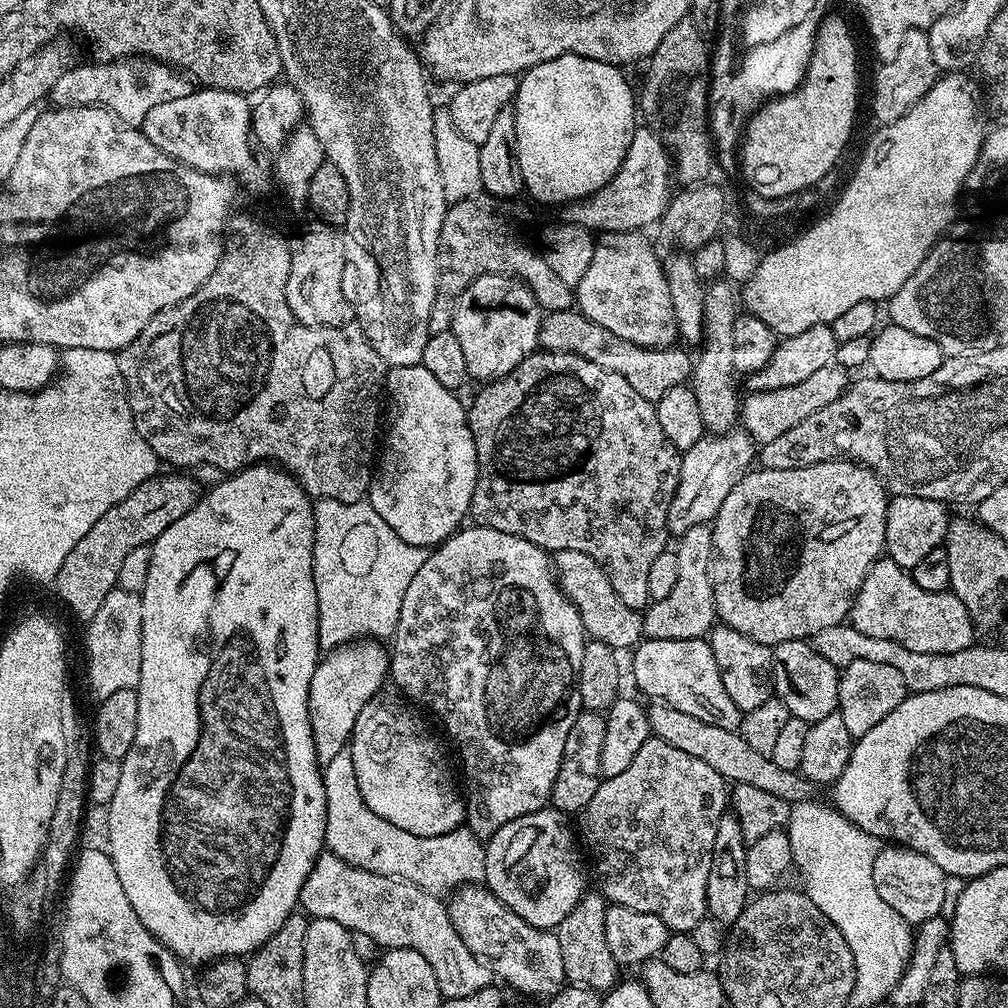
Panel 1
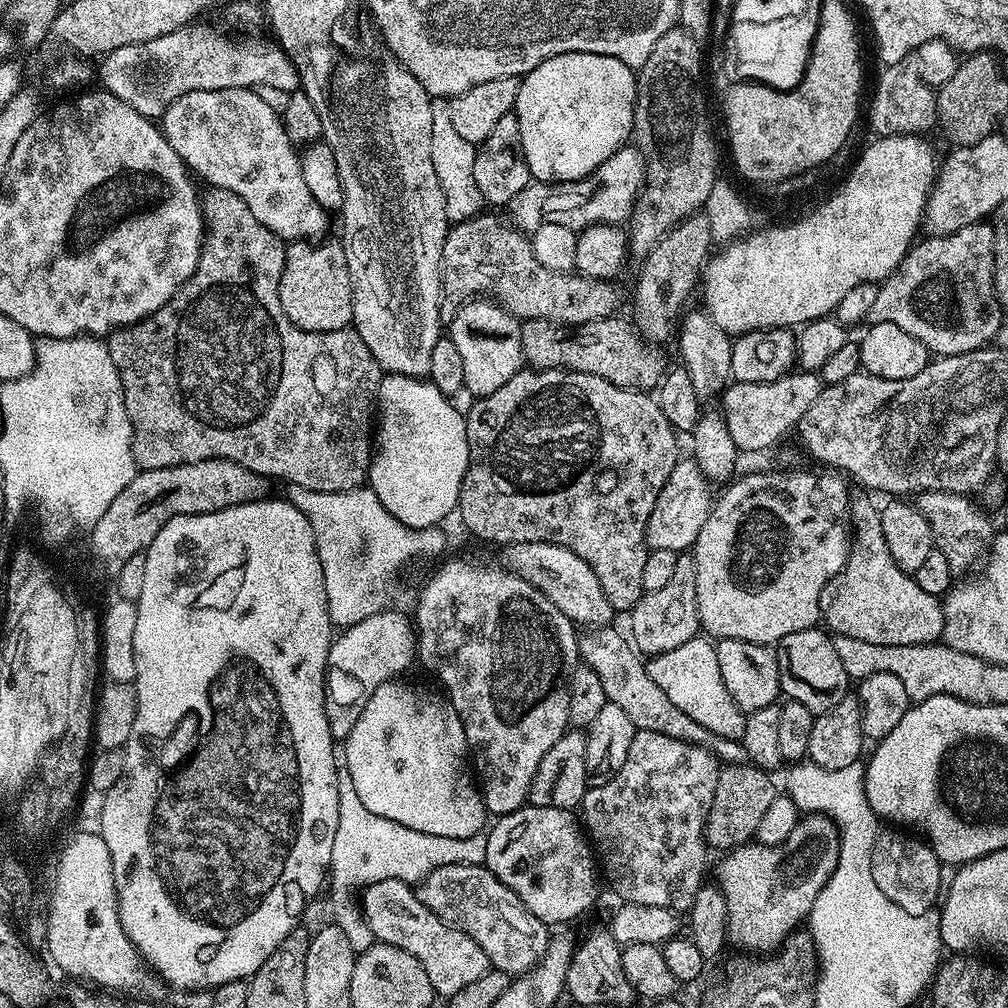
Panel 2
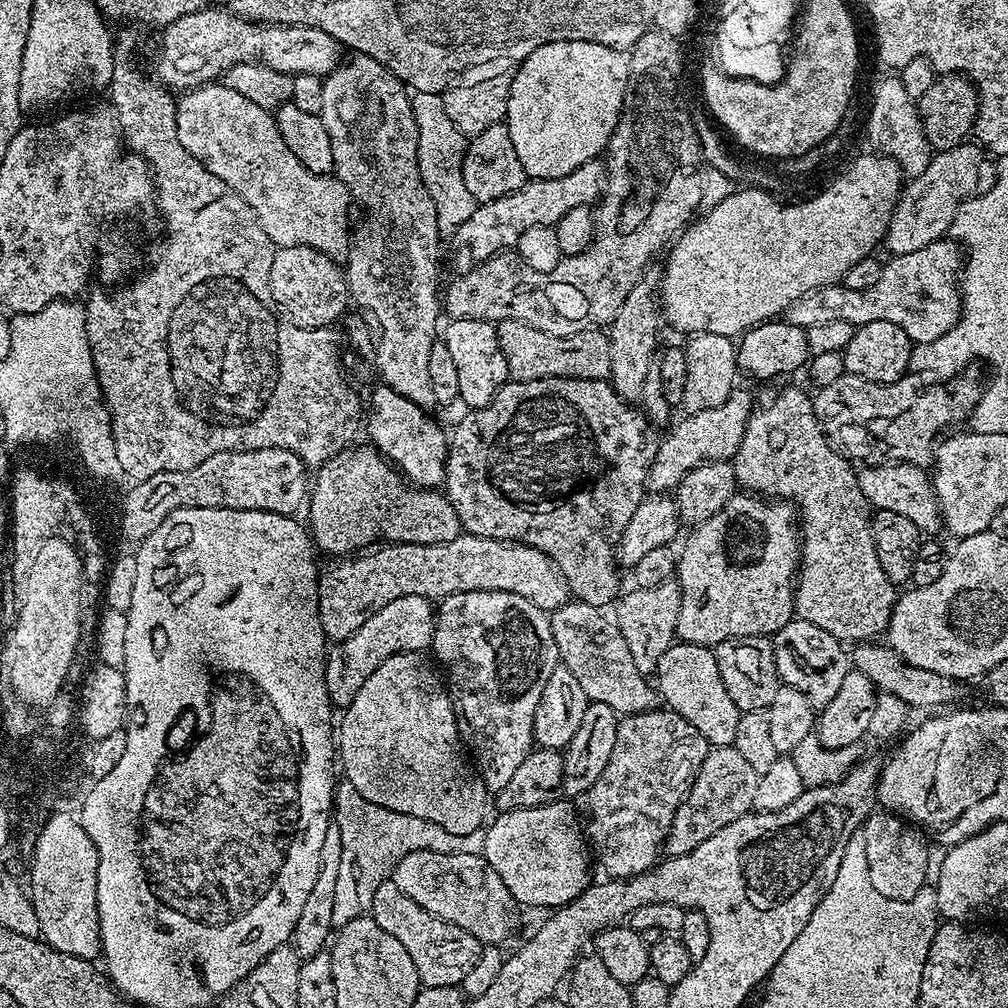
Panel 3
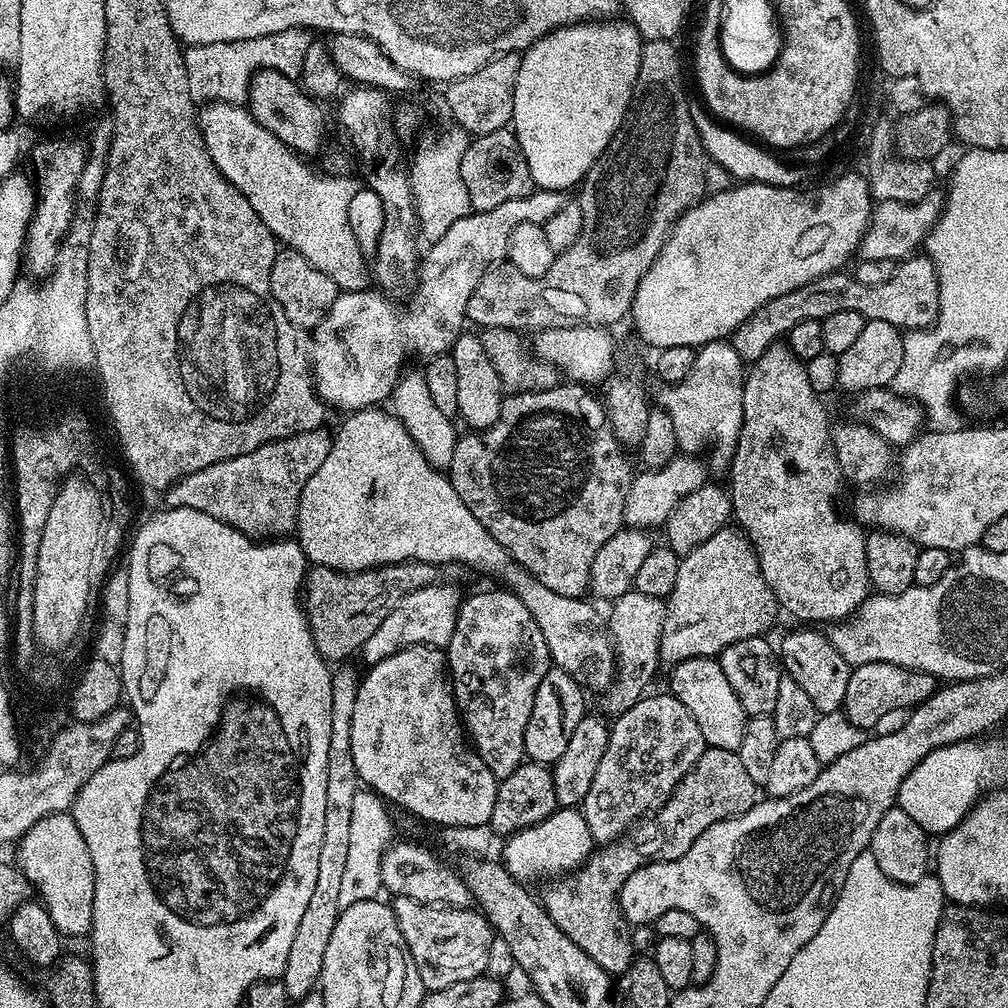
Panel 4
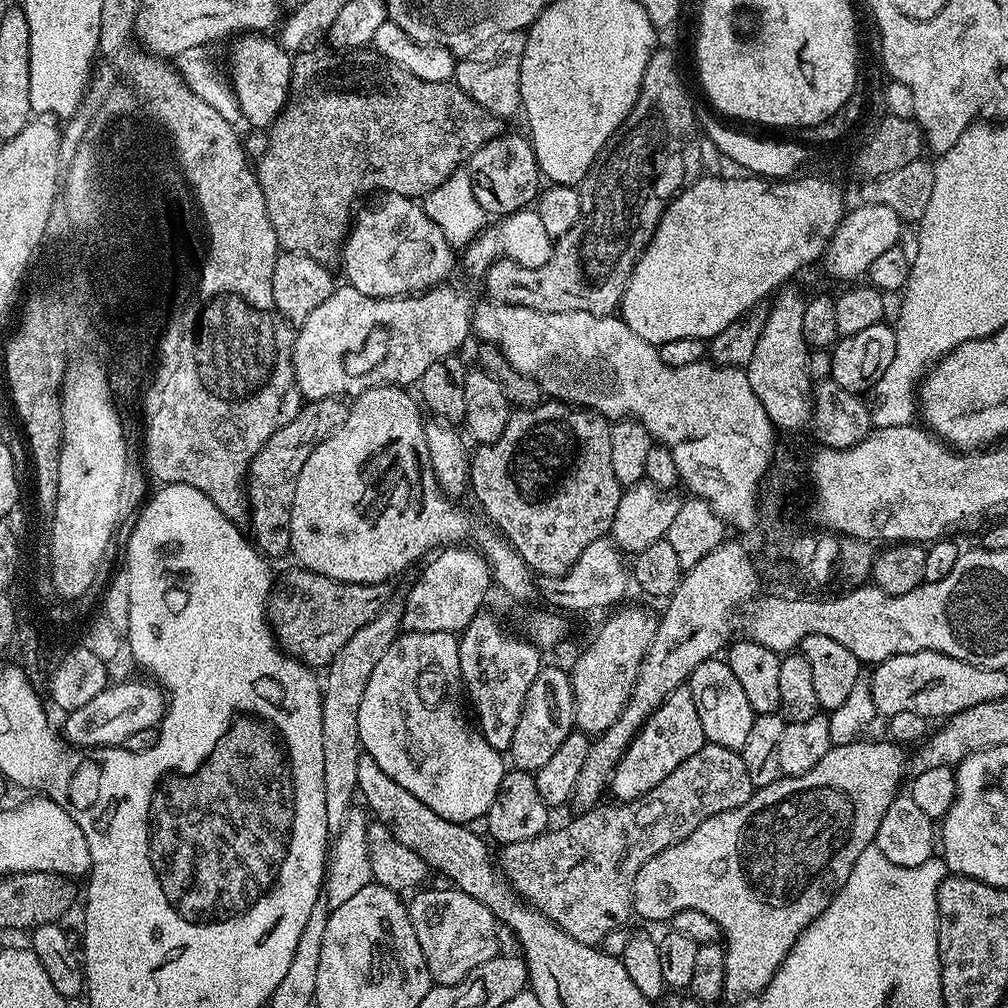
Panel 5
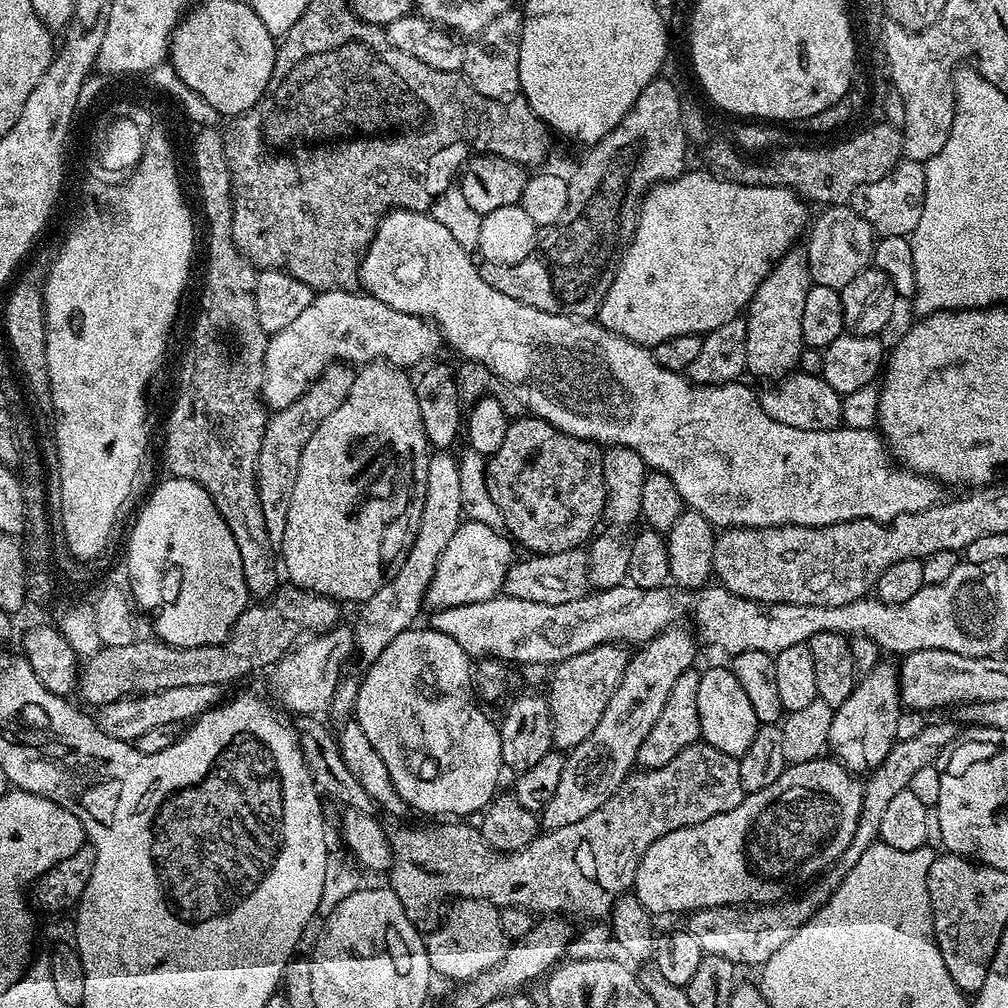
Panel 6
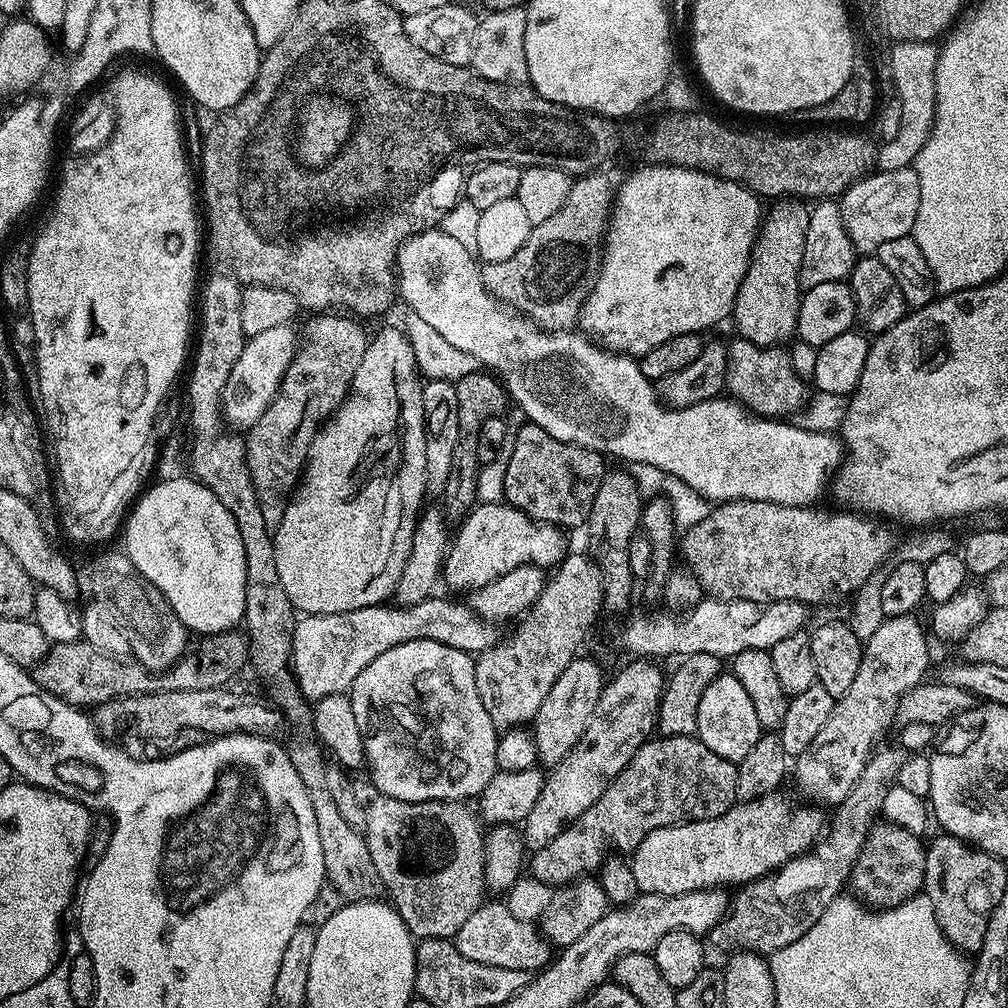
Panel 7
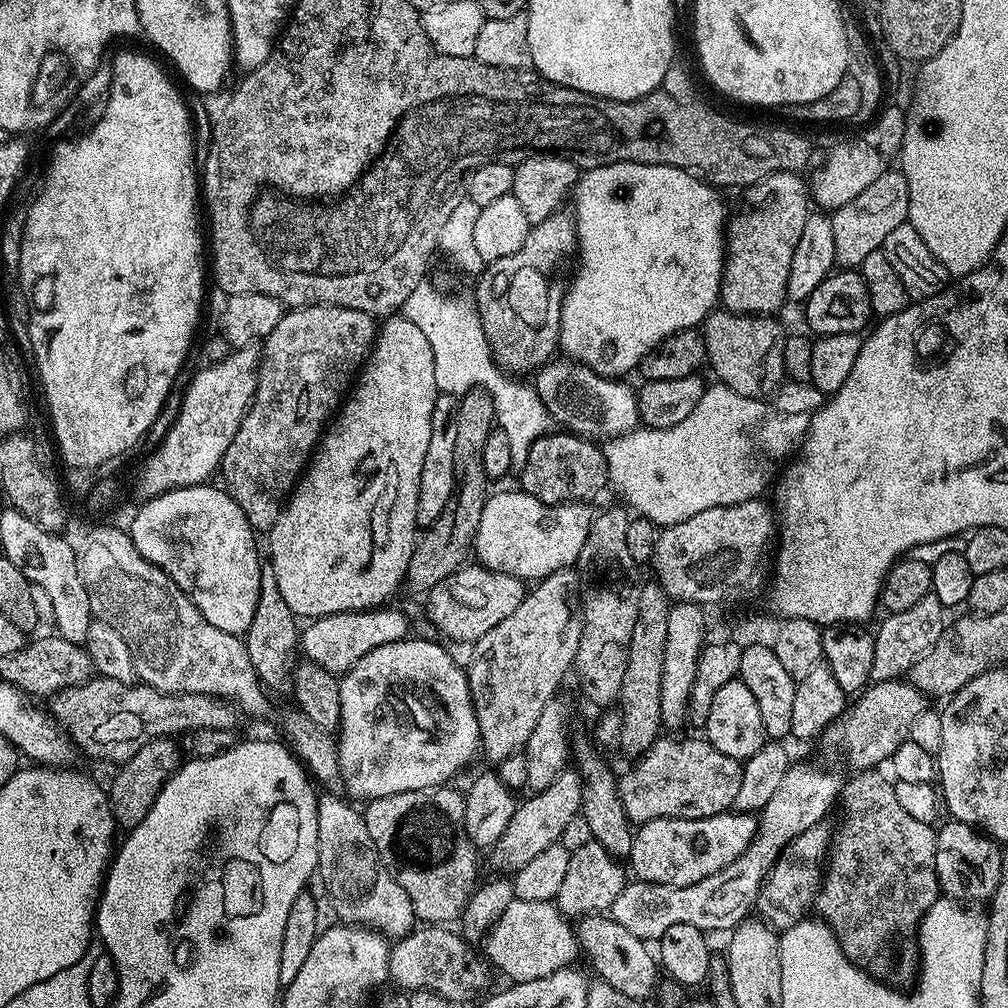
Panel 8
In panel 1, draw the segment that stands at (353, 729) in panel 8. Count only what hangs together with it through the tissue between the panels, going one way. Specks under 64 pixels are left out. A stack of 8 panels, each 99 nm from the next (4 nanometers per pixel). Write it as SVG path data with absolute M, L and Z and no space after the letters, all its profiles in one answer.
M382 698L372 700L363 708L362 713L360 713L358 718L355 720L355 729L352 731L350 745L348 748L352 761L354 762L355 777L358 779L358 788L362 793L363 801L366 802L366 804L370 807L370 810L373 810L373 812L378 814L380 818L386 818L391 825L398 826L410 834L418 834L419 836L441 836L447 832L453 832L455 828L459 828L465 823L466 800L462 795L462 788L458 783L458 780L458 785L456 785L456 780L452 777L452 768L448 765L448 760L444 757L444 752L440 749L439 742L436 740L419 740L418 734L415 731L415 726L412 724L407 726L408 718L410 716L409 712L404 710L403 706L398 702L382 700Z

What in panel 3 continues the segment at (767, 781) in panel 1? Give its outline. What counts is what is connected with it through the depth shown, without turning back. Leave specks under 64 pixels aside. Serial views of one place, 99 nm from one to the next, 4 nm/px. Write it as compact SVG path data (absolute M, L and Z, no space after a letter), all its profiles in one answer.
M569 602L551 613L552 633L563 667L578 678L593 704L610 706L624 716L655 709L657 689L653 685L651 688L649 677L643 676L638 666L634 666L634 654L630 654L630 646L626 638L622 638L615 619L608 617L607 620L604 615L601 609L579 602Z

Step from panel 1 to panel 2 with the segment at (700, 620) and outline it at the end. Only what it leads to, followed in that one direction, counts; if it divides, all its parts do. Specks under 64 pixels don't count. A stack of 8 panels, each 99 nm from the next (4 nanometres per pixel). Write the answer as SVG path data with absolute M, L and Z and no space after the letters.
M691 554L678 555L678 563L674 565L674 574L669 584L662 586L662 590L645 592L632 608L630 619L631 643L637 653L648 658L666 650L674 650L674 646L682 646L682 642L690 642L698 635L701 626L696 601L696 563Z

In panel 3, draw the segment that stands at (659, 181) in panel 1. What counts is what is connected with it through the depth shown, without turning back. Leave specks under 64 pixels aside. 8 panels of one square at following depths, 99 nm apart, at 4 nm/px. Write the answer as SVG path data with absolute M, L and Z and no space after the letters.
M599 159L588 160L578 170L562 178L549 180L529 179L523 188L514 194L506 194L497 200L480 204L469 220L455 232L455 239L468 248L476 262L489 260L498 252L515 249L518 238L530 230L530 226L553 227L563 216L575 208L586 208L595 205L604 194L606 168Z

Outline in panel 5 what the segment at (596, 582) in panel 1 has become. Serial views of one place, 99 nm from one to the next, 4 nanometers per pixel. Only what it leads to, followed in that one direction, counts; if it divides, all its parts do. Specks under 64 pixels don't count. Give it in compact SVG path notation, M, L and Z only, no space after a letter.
M292 566L289 572L279 573L274 584L274 591L268 598L268 623L280 645L289 656L307 664L313 670L327 669L329 662L370 622L382 609L387 608L393 599L391 583L383 584L351 584L338 582L334 578L326 578L326 574L311 572L309 568Z

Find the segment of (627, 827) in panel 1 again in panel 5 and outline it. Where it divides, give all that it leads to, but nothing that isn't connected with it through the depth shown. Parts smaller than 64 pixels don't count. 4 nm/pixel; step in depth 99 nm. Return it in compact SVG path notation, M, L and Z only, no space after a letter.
M681 686L640 727L614 770L610 792L616 795L613 797L617 801L623 802L654 790L654 786L658 786L658 782L662 782L666 774L678 770L678 766L682 766L682 762L686 762L690 754L698 754L705 742L702 722L698 718L698 709L694 706L694 694L690 694L687 686Z

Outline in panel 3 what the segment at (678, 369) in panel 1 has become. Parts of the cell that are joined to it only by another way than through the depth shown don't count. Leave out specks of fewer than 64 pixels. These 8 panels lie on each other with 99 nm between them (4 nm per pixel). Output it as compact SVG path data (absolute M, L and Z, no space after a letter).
M501 320L496 324L496 333L506 354L508 375L512 380L534 382L546 378L578 378L579 380L608 380L612 374L612 358L608 333L587 328L584 332L569 336L546 334L526 322Z

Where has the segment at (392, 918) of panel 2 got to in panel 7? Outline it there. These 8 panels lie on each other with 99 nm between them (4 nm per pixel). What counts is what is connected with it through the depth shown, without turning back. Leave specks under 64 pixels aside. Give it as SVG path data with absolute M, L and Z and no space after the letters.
M507 903L480 905L456 932L454 943L458 951L474 962L486 966L510 967L512 970L540 970L553 959L554 952L541 929L533 921L514 918Z

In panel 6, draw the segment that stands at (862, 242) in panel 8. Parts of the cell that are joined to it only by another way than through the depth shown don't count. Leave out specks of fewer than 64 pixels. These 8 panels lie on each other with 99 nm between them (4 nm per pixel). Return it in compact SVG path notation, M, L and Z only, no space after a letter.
M901 159L900 164L886 178L858 186L854 190L850 207L869 224L873 233L880 236L911 237L918 218L922 218L922 206L926 198L926 174L919 160Z

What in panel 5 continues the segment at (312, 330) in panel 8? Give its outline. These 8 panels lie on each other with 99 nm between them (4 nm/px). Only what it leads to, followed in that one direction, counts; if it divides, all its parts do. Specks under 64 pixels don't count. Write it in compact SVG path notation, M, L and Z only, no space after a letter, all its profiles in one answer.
M340 398L305 403L294 422L279 428L253 458L246 481L252 528L250 540L256 551L269 561L275 562L279 556L287 557L291 553L290 510L294 506L294 486L298 486L298 474L302 474L302 466L306 466L306 458L310 458L313 450L339 430L342 422L346 422L348 410L349 405Z

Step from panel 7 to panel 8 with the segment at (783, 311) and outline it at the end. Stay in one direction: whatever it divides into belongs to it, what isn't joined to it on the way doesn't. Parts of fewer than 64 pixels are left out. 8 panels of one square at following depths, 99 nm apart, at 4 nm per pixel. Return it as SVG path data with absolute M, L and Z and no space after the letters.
M779 172L767 176L758 184L749 184L746 195L748 201L737 212L735 209L731 213L726 225L726 251L720 304L727 311L737 312L743 316L772 316L788 300L788 279L792 273L794 250L798 250L798 238L802 238L802 230L806 230L806 222L810 215L810 188L803 175Z

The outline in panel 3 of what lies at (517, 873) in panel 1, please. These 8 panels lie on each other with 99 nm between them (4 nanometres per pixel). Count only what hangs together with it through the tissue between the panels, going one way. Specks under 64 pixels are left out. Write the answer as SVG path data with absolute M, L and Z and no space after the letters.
M557 798L538 808L508 810L505 816L497 815L487 825L482 855L498 872L517 905L547 910L563 908L578 899L593 879L593 861L581 821L576 821L576 812L567 802Z

